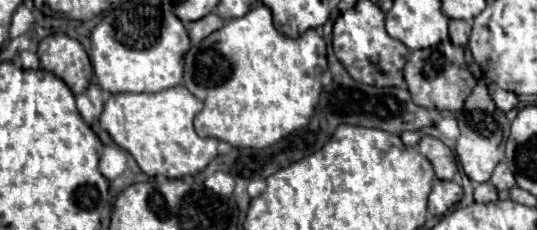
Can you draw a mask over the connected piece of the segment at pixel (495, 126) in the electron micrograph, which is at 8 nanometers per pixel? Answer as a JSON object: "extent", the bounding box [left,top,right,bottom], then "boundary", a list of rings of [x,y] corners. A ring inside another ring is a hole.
{"extent":[456,80,510,182],"boundary":[[[484,80],[478,82],[474,92],[468,96],[464,108],[456,112],[458,124],[460,124],[460,138],[456,142],[456,156],[460,160],[460,166],[464,162],[464,172],[474,182],[488,182],[496,164],[504,160],[504,146],[510,134],[510,122],[506,120],[506,114],[494,106]]]}

